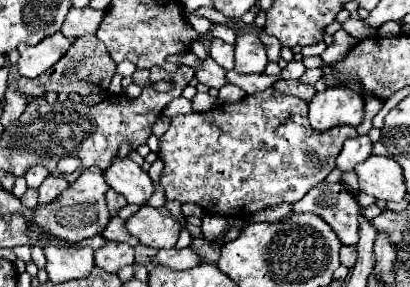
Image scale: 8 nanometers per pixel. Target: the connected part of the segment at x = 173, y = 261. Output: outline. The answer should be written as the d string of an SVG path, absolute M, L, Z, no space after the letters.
M190 247L188 249L162 249L158 255L152 259L152 265L166 265L174 271L184 271L192 269L202 263L202 257L196 255Z

